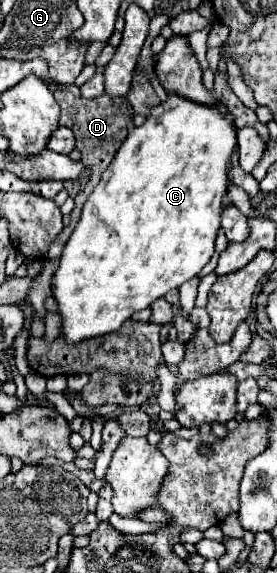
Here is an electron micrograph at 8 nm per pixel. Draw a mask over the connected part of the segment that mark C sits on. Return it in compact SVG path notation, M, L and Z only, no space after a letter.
M170 95L164 103L152 107L152 113L146 119L146 123L142 127L134 127L128 133L128 137L122 143L122 147L118 149L116 157L108 165L108 169L102 173L100 183L90 193L90 197L82 209L82 217L78 221L74 233L70 235L68 243L64 245L60 265L52 277L52 295L58 303L58 313L62 319L60 335L66 339L66 343L74 345L74 343L80 343L90 337L100 337L100 335L118 331L122 327L122 323L126 319L130 319L136 311L148 309L156 299L164 297L170 289L178 289L182 283L186 283L188 279L196 277L202 271L202 267L214 255L214 241L216 241L216 233L220 229L222 197L226 193L226 183L230 183L230 179L226 177L226 167L230 167L230 155L234 151L234 145L236 145L236 131L234 131L234 119L230 113L222 115L218 111L218 107L198 107L198 103L190 103L188 99L178 99L178 95Z

